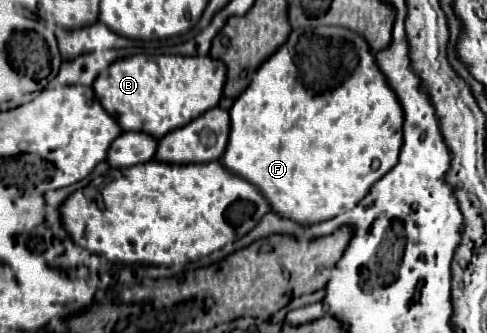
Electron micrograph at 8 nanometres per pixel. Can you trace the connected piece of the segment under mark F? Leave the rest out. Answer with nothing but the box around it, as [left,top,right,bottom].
[221,26,403,224]

